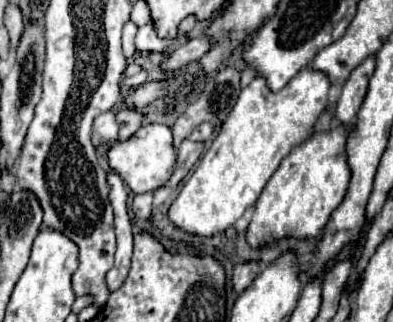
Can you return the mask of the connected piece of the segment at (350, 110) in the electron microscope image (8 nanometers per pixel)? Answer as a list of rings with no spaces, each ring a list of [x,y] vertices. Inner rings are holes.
[[[372,54],[346,80],[342,96],[336,104],[336,118],[342,124],[354,122],[354,118],[356,118],[356,114],[358,114],[362,102],[364,102],[364,96],[366,96],[366,90],[368,90],[368,80],[374,74],[374,68],[376,68],[376,56]]]

